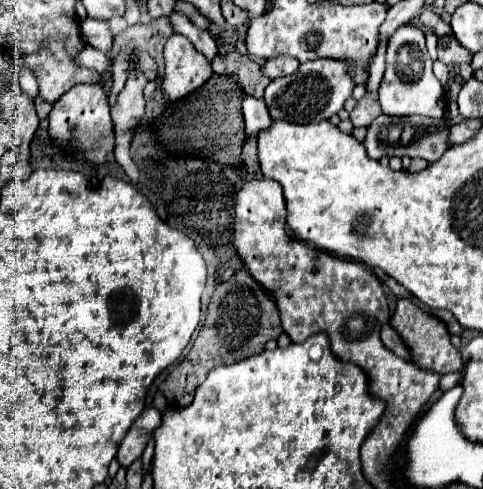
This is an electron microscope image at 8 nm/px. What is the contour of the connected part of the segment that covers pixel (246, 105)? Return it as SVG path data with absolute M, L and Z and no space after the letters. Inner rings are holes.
M244 97L242 103L244 109L244 119L246 119L246 133L256 135L260 129L266 129L272 123L272 117L268 113L268 105L264 99L256 97Z

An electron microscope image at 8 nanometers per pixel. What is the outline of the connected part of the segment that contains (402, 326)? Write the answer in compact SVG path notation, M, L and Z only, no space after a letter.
M398 299L396 311L392 315L392 327L402 335L402 339L406 341L414 361L424 367L424 369L432 369L438 373L450 373L450 371L458 371L462 367L462 357L458 353L458 349L450 343L450 333L444 321L440 321L438 317L422 311L420 307L416 307L412 303L412 299Z

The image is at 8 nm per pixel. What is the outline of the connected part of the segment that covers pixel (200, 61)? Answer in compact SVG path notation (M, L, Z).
M172 33L168 37L164 59L166 73L162 81L162 95L168 101L178 101L180 97L186 97L200 85L204 85L212 75L210 61L200 55L184 35Z

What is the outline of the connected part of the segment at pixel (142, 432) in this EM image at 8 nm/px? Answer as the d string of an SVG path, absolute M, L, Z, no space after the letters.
M146 407L144 413L132 423L130 431L126 433L126 437L120 443L118 461L122 467L128 467L130 463L134 463L142 455L144 447L148 445L148 441L152 437L152 431L160 423L162 423L162 413L156 407Z

